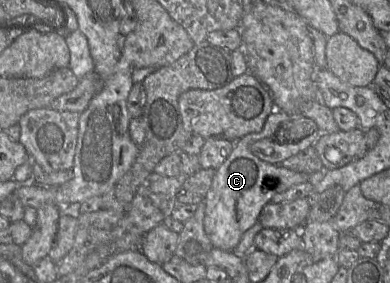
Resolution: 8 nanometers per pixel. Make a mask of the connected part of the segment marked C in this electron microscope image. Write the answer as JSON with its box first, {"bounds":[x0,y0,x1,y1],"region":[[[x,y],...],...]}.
{"bounds":[204,109,308,251],"region":[[[275,109],[267,117],[263,129],[237,140],[231,154],[215,170],[211,187],[204,201],[204,229],[214,248],[234,251],[242,235],[258,222],[261,210],[274,195],[308,181],[308,174],[267,163],[256,157],[250,150],[253,142],[264,138],[273,138],[276,131],[283,127],[290,118],[292,117],[284,111]]]}

